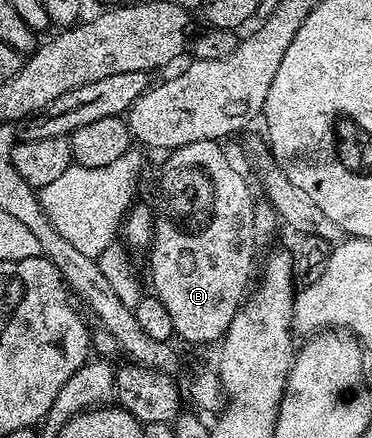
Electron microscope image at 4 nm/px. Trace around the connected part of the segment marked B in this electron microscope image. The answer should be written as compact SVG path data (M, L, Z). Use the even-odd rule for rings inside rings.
M198 140L189 142L180 148L170 149L166 153L167 161L159 168L159 181L155 184L155 204L153 203L153 215L151 218L151 243L149 245L149 266L151 268L151 282L153 294L159 301L164 303L165 310L168 310L169 316L173 320L173 326L176 335L187 342L193 344L205 344L207 342L215 343L220 341L227 332L229 322L232 321L233 314L239 311L245 298L249 283L247 280L253 270L253 258L255 256L255 223L253 214L257 203L256 197L251 197L251 188L247 185L247 180L231 165L229 157L223 153L222 143L213 140Z

